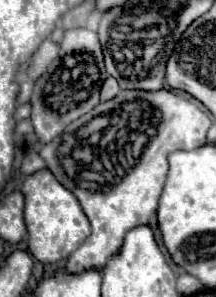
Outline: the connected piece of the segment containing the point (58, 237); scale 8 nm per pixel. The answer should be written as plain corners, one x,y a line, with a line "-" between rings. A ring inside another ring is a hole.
48,168
38,170
34,174
24,176
22,184
24,194
24,220
28,226
28,248
34,258
42,264
52,264
66,260
88,236
90,236
90,222
68,188
64,188

